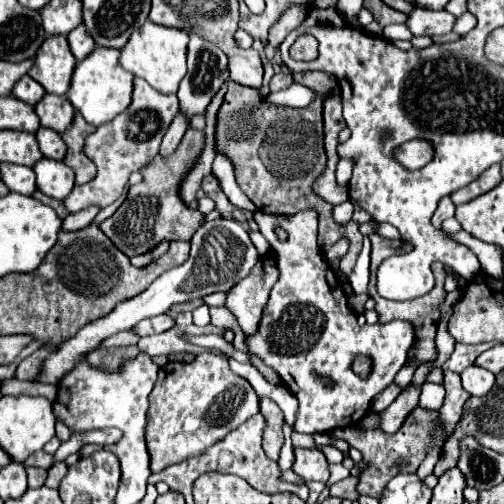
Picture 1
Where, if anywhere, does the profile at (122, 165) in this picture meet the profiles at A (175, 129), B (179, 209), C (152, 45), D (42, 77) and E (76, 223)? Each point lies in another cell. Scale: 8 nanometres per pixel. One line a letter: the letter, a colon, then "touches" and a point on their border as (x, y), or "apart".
A: touches (165, 133)
B: touches (149, 163)
C: touches (153, 86)
D: apart
E: touches (86, 208)

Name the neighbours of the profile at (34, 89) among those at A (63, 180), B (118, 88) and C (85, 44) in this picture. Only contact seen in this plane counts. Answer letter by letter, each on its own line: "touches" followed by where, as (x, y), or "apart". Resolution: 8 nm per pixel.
A: apart
B: apart
C: apart

